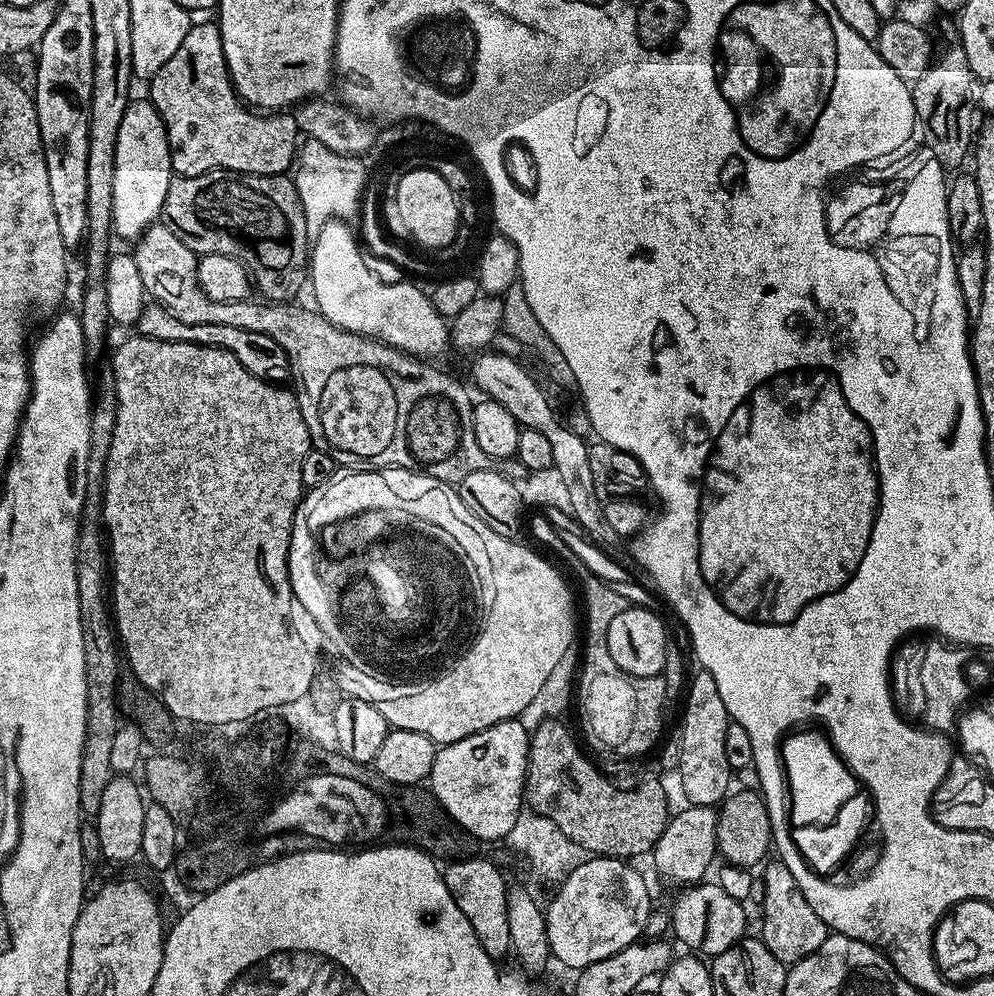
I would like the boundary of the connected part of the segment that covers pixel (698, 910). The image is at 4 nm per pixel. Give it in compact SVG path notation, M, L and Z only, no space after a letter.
M694 883L685 887L684 892L670 907L671 931L682 943L685 949L699 954L704 958L711 958L730 950L740 940L745 939L744 927L748 924L748 916L744 913L745 905L741 901L730 898L726 890L722 890L719 883Z

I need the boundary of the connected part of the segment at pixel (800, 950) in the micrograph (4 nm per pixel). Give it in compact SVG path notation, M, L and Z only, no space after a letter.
M779 862L772 863L769 863L762 872L766 896L762 905L764 921L760 924L758 936L764 941L770 954L774 954L774 958L781 960L785 966L791 966L802 958L814 954L814 950L818 950L818 946L826 942L830 929L826 922L822 922L822 918L818 918L818 914L814 914L814 906L806 902L806 894L802 894L794 874L790 874L788 867Z

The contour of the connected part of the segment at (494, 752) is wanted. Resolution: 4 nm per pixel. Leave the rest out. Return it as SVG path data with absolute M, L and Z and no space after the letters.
M523 719L503 720L478 734L470 734L453 744L443 745L437 751L430 777L430 791L453 820L481 842L487 840L503 841L514 830L522 809L526 804L526 785L528 782L529 729L524 729Z

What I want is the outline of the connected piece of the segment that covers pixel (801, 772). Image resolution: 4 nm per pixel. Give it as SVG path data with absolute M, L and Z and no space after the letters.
M786 736L781 743L781 755L788 760L788 768L792 768L792 784L796 788L796 816L800 820L808 820L812 826L825 826L832 822L832 812L836 812L836 804L848 798L848 792L858 792L858 781L848 780L848 774L832 760L832 753L825 744L820 744L816 736L796 736L791 740Z

